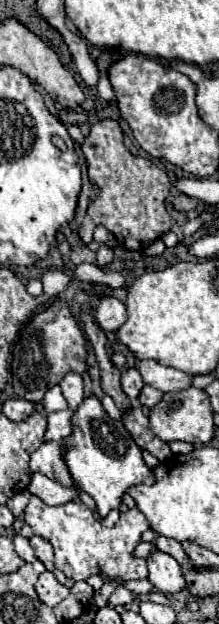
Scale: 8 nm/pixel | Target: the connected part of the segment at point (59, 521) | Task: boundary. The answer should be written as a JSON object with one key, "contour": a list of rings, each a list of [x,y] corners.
{"contour":[[[32,495],[24,511],[24,521],[32,527],[34,535],[44,537],[54,547],[56,569],[64,571],[68,579],[86,581],[92,575],[104,575],[108,579],[146,579],[148,567],[144,559],[134,557],[136,545],[142,541],[142,533],[150,527],[146,517],[138,509],[128,509],[120,515],[116,525],[102,525],[94,513],[80,501],[70,501],[64,505],[50,507],[40,497]]]}

